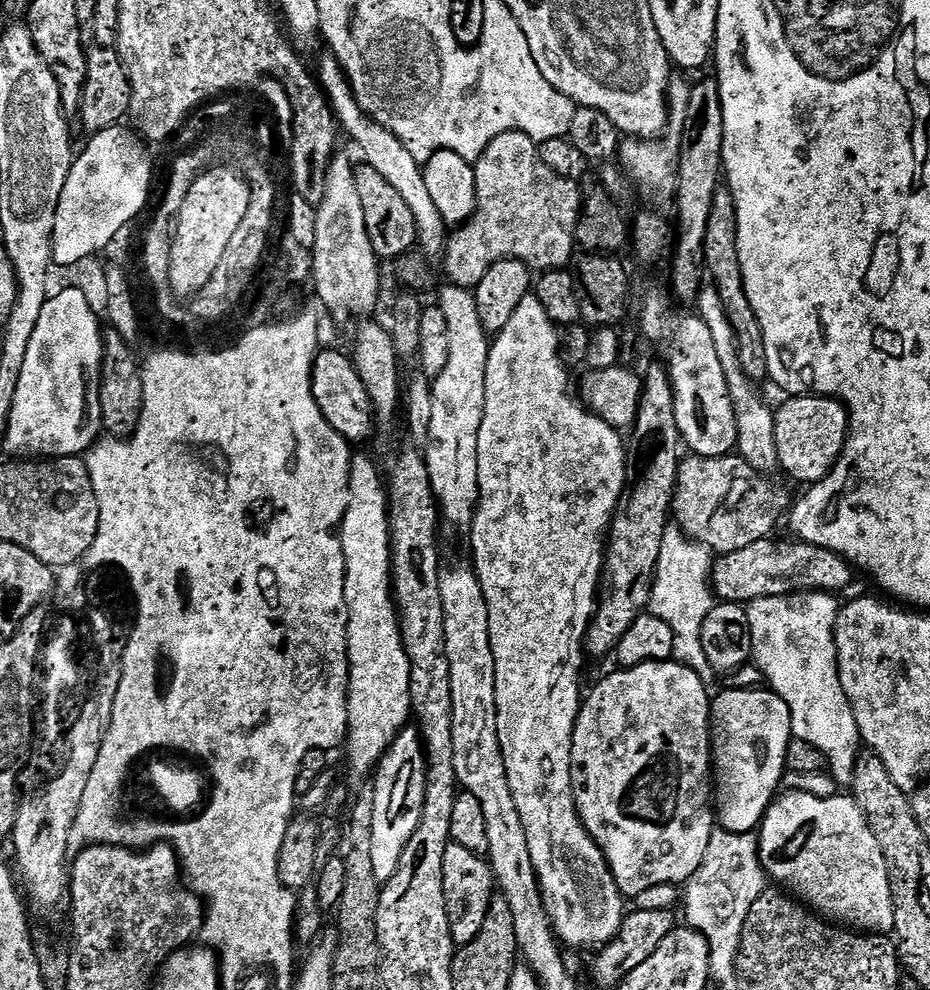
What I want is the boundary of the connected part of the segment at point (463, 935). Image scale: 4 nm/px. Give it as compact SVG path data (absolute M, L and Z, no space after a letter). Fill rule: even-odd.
M449 843L444 855L444 897L453 945L472 944L474 938L478 938L497 892L497 878L489 861L481 853L471 852L466 846Z

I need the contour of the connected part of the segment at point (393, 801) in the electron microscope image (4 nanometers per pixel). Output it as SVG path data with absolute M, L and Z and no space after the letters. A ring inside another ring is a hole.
M392 760L388 768L384 768L384 776L376 776L380 780L380 800L373 800L373 816L376 818L376 844L371 843L371 861L374 862L374 873L381 886L400 869L400 859L420 825L424 813L424 791L426 784L420 784L420 772L412 772L408 764L400 764L400 760Z

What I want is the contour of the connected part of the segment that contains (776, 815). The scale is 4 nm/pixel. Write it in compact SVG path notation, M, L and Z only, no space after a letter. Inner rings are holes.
M803 790L773 799L759 825L758 851L765 873L793 897L825 917L837 916L841 925L864 934L888 934L894 929L894 902L882 846L868 825L863 810L851 795L812 796Z

